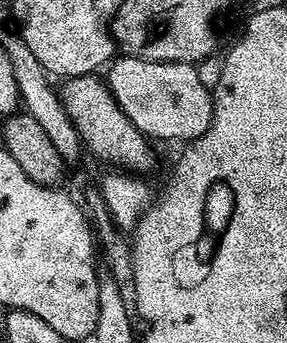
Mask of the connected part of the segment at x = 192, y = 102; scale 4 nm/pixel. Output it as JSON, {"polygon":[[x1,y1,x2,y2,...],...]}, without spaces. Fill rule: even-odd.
{"polygon":[[117,56,107,66,106,84,118,107,128,116,130,123,149,139,160,141,196,141,212,125,212,95,209,86,204,86,195,64,187,65,177,61,147,61,141,57]]}

